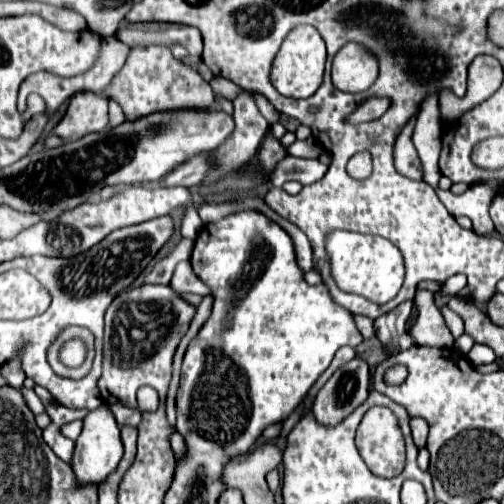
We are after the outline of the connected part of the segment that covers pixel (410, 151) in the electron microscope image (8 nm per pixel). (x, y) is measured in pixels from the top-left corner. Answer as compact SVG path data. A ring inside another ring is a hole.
M410 119L410 125L406 125L396 141L396 147L394 147L394 165L396 169L406 175L408 179L422 179L422 165L420 165L420 159L416 155L416 149L412 147L410 143L410 135L412 135L412 129L414 129L414 119Z

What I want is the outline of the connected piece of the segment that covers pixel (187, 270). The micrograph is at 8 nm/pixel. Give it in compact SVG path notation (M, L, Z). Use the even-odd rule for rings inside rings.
M182 261L176 267L170 285L174 285L178 289L178 293L198 293L198 295L210 295L212 293L212 289L202 279L196 277L196 273L190 267L190 261Z

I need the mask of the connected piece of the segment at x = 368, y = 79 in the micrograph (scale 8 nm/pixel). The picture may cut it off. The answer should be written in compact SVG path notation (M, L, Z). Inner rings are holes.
M354 42L346 44L334 57L332 63L332 83L340 91L358 93L368 89L378 75L378 63L362 45Z

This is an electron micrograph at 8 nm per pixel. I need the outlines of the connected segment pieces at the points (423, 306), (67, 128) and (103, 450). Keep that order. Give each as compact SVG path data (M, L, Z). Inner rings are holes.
M416 291L414 303L420 309L420 315L410 331L410 337L414 339L414 343L430 345L430 347L450 347L452 335L446 327L446 321L442 317L440 309L434 305L434 293Z
M78 93L70 99L68 111L54 133L62 139L82 137L108 127L108 99L94 93Z
M106 403L90 411L84 419L84 429L76 441L76 451L74 451L74 461L72 469L78 475L82 483L102 483L120 463L124 453L122 441L120 441L120 429L118 423Z

